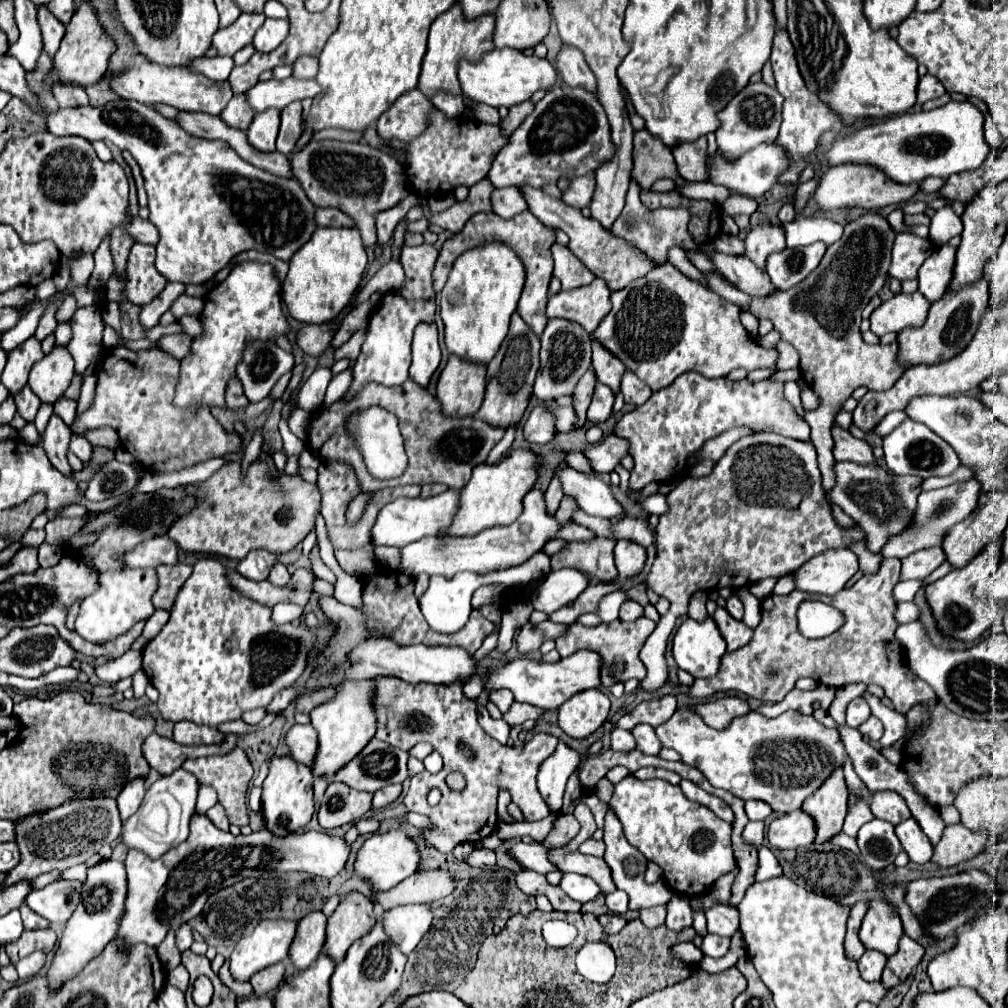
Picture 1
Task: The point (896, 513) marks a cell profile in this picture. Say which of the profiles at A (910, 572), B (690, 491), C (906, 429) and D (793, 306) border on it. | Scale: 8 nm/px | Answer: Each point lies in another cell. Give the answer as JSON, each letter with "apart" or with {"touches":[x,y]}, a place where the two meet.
{"A":"apart","B":{"touches":[862,529]},"C":{"touches":[906,474]},"D":{"touches":[834,477]}}

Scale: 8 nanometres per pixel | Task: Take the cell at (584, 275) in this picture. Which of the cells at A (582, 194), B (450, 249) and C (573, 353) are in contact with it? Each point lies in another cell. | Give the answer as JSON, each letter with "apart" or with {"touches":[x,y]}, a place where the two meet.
{"A":"apart","B":{"touches":[552,257]},"C":"apart"}

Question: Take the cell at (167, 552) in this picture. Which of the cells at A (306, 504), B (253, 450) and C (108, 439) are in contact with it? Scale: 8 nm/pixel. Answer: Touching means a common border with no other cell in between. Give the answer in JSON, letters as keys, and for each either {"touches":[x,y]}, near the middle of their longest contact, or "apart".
{"A":{"touches":[174,541]},"B":"apart","C":"apart"}

